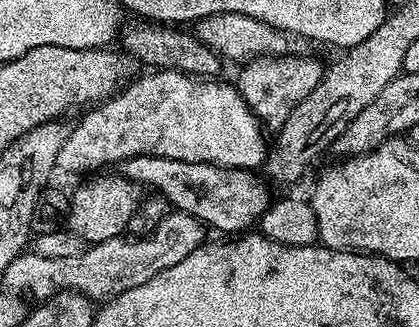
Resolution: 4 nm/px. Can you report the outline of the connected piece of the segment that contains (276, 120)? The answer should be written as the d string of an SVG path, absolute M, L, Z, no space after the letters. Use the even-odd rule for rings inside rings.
M261 57L249 61L239 68L240 80L234 83L241 97L248 102L248 108L269 132L279 131L280 126L294 113L294 105L306 101L314 93L314 85L324 76L325 68L308 59L280 59L284 57Z

